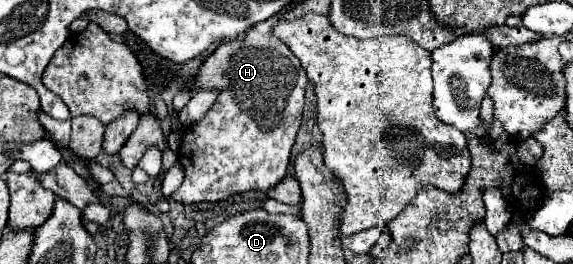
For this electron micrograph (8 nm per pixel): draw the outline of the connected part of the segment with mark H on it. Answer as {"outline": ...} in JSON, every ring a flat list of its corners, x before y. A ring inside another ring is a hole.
{"outline":[[272,16,264,22,254,24,246,30,244,38,222,42,198,68,196,76,184,84,192,94,202,90,218,90,216,102,206,112,200,122,190,124,182,132,182,144,178,148,178,162,184,168,184,182,172,194,172,198,180,204,196,204,196,202,218,202,226,200,236,192,248,190,268,190,278,184,284,176,284,170,290,164,290,150,300,128,302,108,304,108,304,92,306,92,306,72,300,60,286,48,270,28,278,24,278,16]]}

